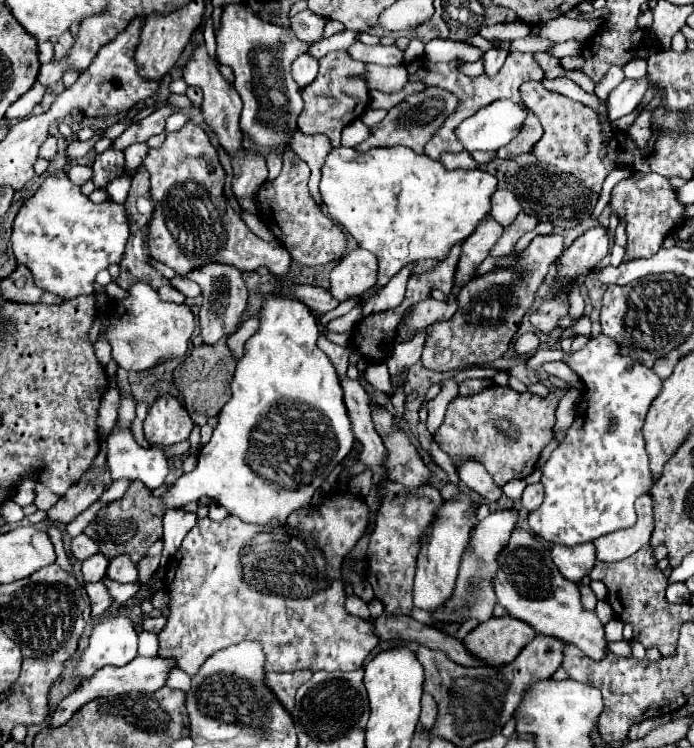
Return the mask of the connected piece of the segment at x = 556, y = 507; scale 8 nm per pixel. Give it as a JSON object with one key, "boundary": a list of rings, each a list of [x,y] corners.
{"boundary":[[[604,334],[590,338],[582,350],[570,354],[564,350],[539,350],[528,360],[527,367],[535,369],[550,360],[562,360],[578,372],[586,392],[564,442],[542,466],[546,498],[538,510],[530,512],[528,520],[536,536],[552,544],[574,546],[634,526],[634,502],[640,494],[650,492],[654,484],[642,426],[652,400],[660,394],[662,380],[642,362],[622,356],[618,342]]]}

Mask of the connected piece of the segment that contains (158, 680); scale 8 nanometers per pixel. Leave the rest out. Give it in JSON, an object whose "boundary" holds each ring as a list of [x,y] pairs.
{"boundary":[[[134,658],[132,662],[128,662],[126,666],[118,668],[118,666],[104,666],[102,670],[96,670],[92,678],[86,678],[86,682],[82,682],[80,686],[76,686],[66,698],[64,698],[58,707],[51,713],[48,728],[57,728],[66,724],[74,716],[76,710],[80,710],[86,702],[100,698],[100,696],[118,696],[124,692],[154,692],[158,690],[162,684],[166,684],[166,676],[168,670],[174,666],[174,662],[170,660],[162,660],[162,658]]]}

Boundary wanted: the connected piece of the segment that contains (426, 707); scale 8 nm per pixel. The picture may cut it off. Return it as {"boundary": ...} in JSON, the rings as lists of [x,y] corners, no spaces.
{"boundary":[[[424,692],[424,694],[422,694],[420,724],[422,724],[424,728],[430,728],[430,726],[434,724],[434,718],[436,718],[436,702],[434,702],[434,698],[432,698],[428,692]]]}

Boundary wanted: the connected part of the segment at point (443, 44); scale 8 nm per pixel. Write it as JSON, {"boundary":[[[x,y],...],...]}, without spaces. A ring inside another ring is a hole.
{"boundary":[[[432,40],[430,44],[426,44],[426,58],[430,62],[475,62],[483,54],[479,48],[458,40]]]}

